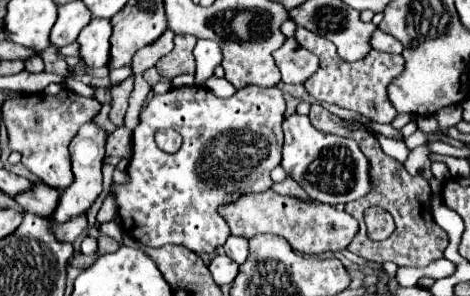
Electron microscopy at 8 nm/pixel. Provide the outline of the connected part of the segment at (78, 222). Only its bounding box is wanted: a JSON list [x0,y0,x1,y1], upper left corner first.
[52,215,88,243]

